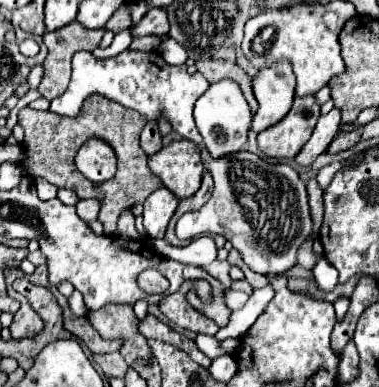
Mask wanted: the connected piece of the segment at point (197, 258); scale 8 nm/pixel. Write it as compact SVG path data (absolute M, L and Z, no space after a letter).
M197 237L185 247L172 246L165 239L153 239L152 245L155 253L195 267L205 267L217 259L217 247L211 237Z

